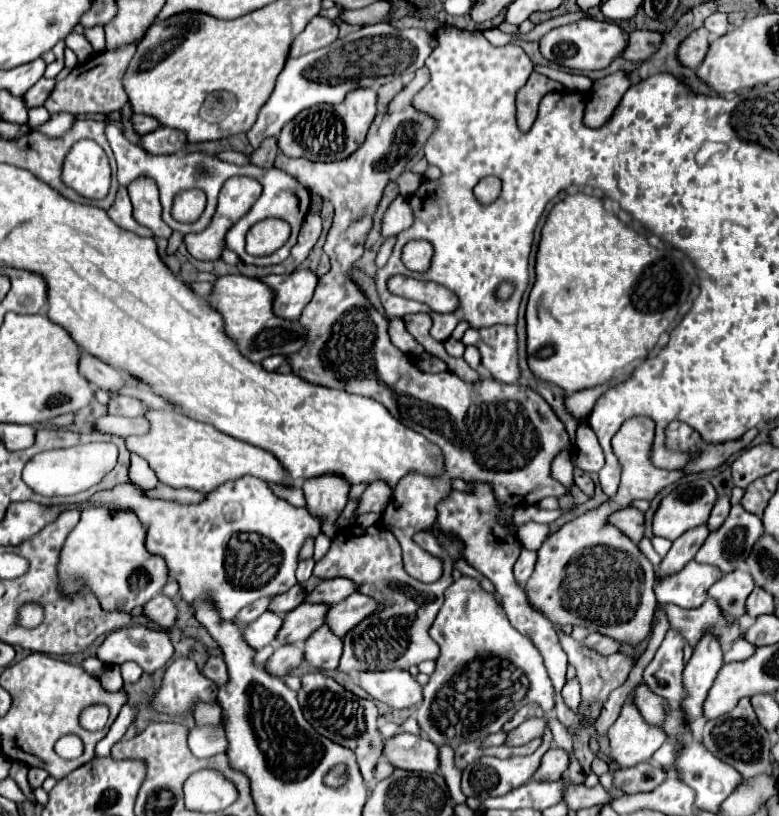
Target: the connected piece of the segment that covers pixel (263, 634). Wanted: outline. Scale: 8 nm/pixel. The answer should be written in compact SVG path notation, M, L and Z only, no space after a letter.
M264 612L260 618L250 622L242 630L242 636L244 636L244 640L248 640L248 646L252 650L260 650L260 648L264 648L264 646L274 642L276 632L280 630L280 624L282 624L282 616L280 614Z

